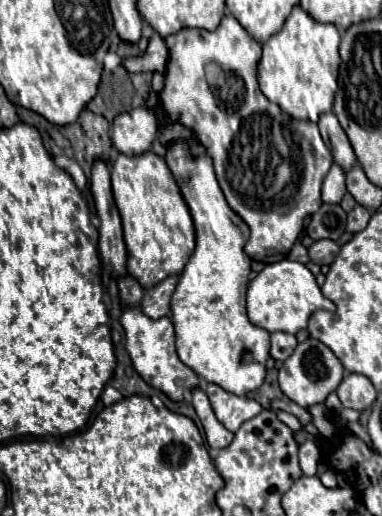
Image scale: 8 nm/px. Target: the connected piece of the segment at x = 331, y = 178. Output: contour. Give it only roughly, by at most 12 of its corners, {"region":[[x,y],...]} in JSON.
{"region":[[331,166],[323,180],[323,203],[339,204],[345,194],[345,172]]}

